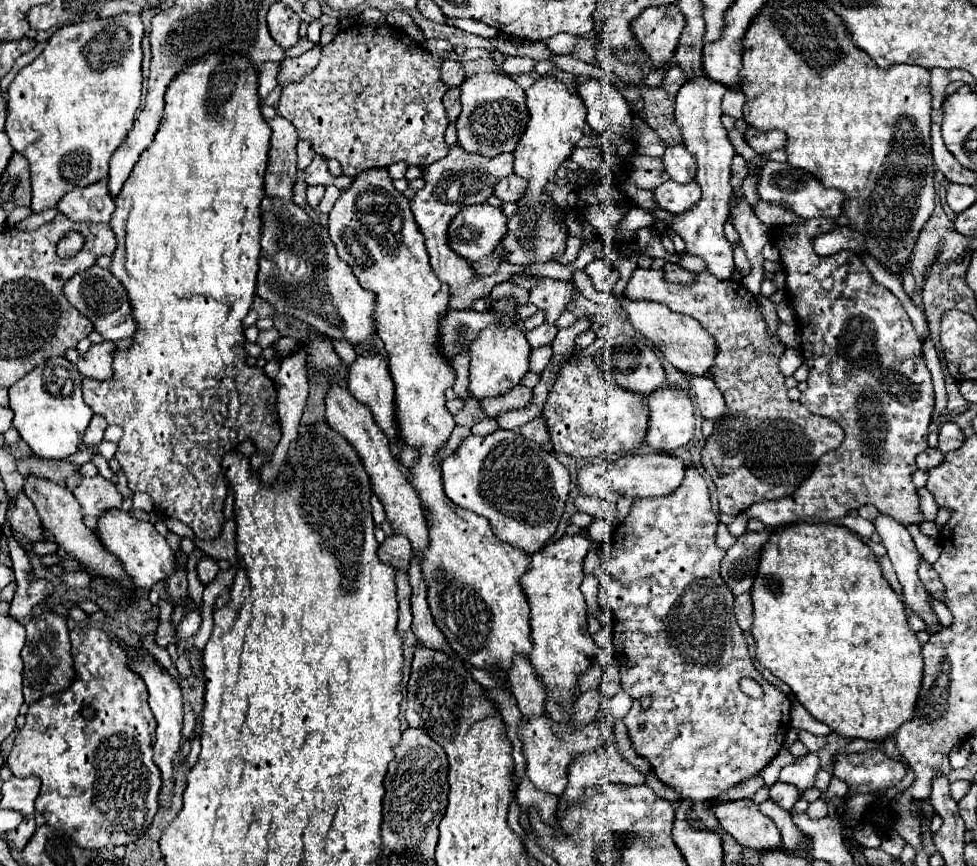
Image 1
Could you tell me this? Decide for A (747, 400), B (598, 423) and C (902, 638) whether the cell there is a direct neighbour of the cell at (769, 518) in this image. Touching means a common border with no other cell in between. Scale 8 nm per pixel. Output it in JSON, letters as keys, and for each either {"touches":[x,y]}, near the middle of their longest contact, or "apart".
{"A":{"touches":[816,461]},"B":"apart","C":{"touches":[806,521]}}

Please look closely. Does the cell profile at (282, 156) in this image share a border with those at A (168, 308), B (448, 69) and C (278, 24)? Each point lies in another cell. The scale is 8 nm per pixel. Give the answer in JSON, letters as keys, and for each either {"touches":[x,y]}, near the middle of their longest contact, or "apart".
{"A":{"touches":[267,155]},"B":"apart","C":"apart"}

